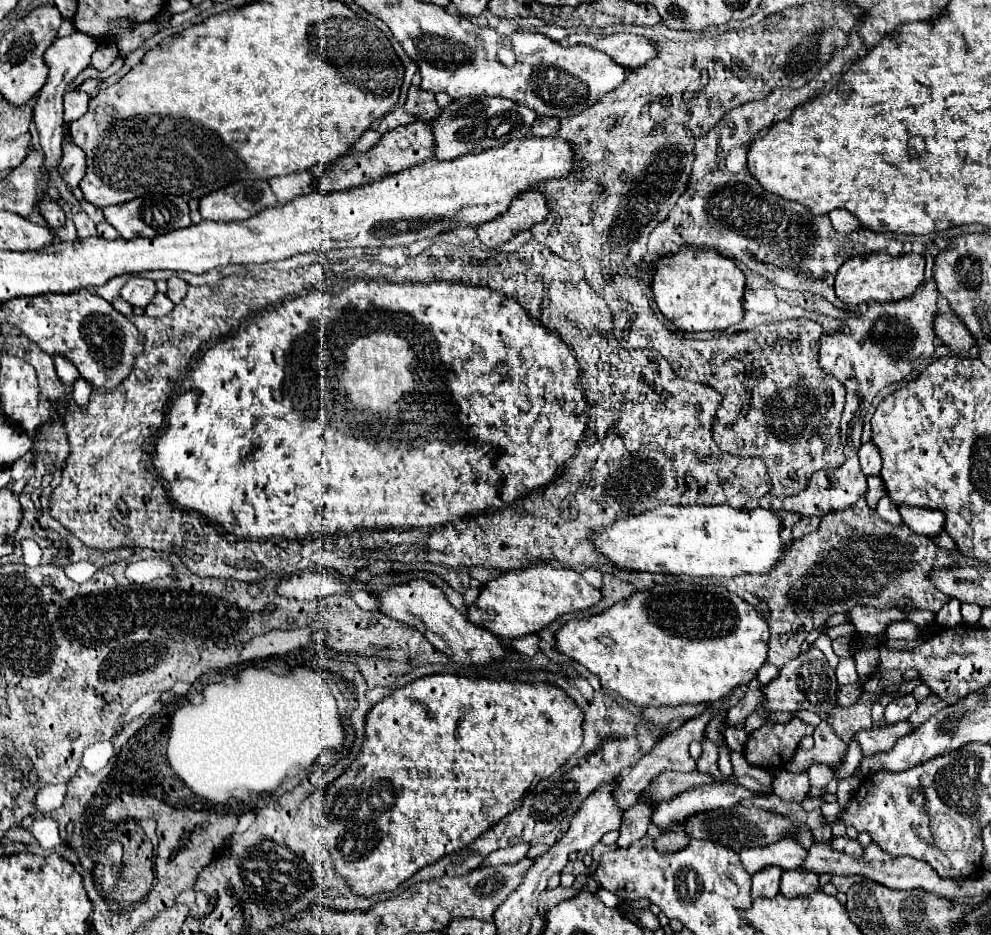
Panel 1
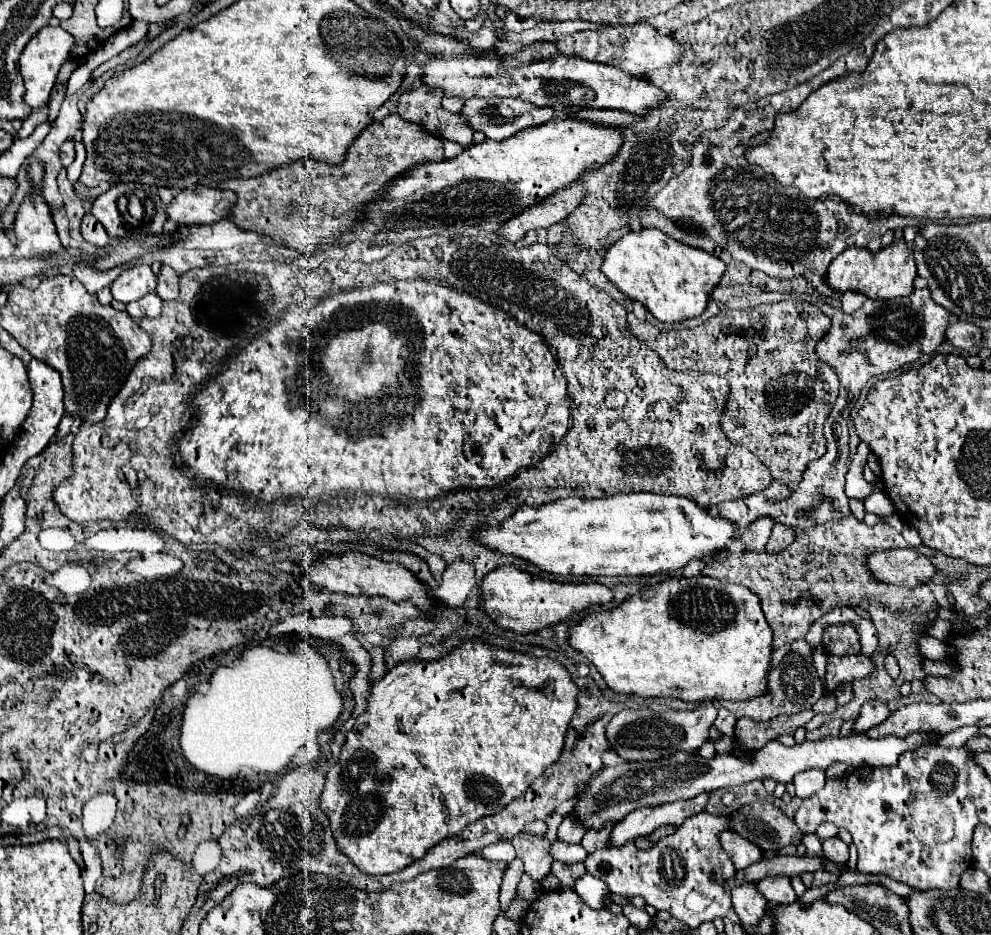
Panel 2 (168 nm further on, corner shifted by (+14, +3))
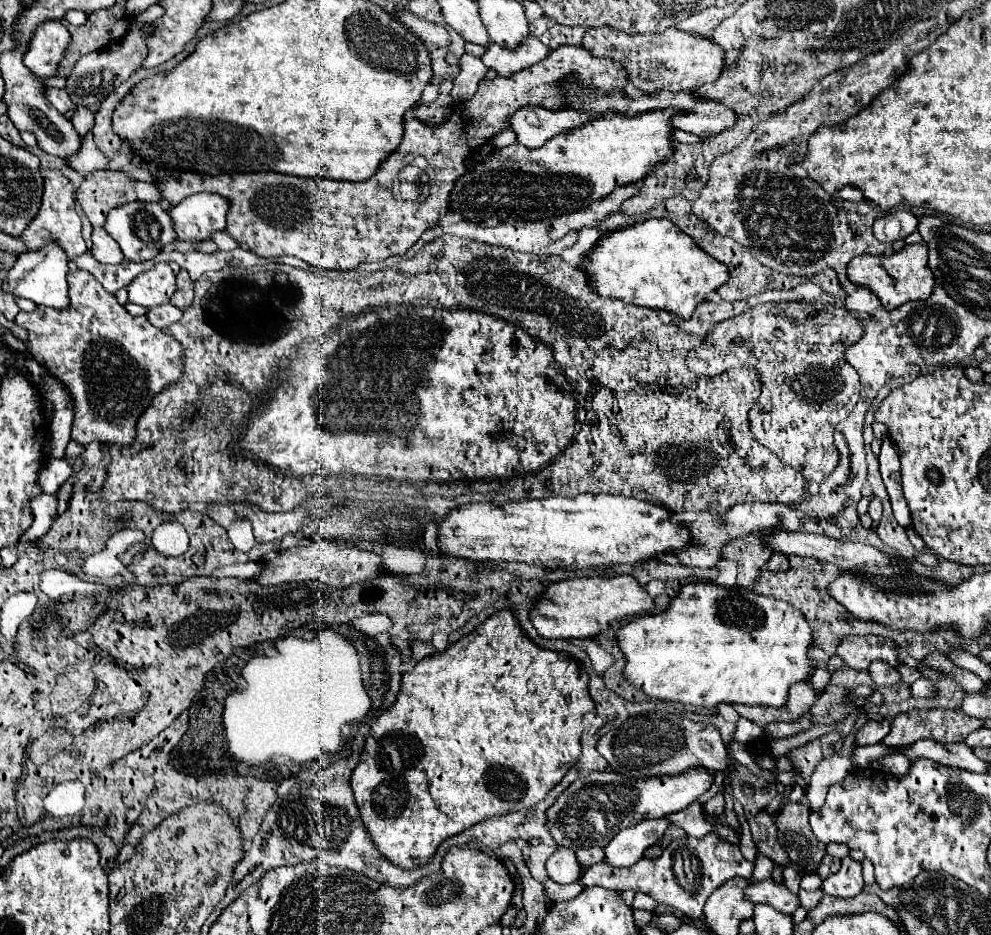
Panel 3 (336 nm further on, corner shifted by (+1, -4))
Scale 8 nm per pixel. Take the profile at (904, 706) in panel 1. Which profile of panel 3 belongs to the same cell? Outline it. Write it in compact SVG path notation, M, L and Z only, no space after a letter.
M882 719L882 721L866 721L866 725L862 729L858 729L856 733L856 745L876 745L880 743L886 735L890 733L890 721Z

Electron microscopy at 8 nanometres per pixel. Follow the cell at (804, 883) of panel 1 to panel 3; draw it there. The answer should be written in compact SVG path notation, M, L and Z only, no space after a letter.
M772 879L748 885L744 897L754 905L766 903L782 913L794 913L798 909L798 897L792 895L784 883L774 883Z

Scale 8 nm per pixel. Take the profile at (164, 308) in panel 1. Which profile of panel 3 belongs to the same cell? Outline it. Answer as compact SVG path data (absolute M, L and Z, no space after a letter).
M164 303L158 307L152 307L148 311L148 321L158 327L158 329L168 329L172 323L176 323L182 317L182 311L178 307L174 307L172 303Z

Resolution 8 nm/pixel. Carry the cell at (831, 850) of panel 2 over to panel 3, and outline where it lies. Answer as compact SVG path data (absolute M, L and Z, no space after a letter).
M850 857L842 859L842 867L836 875L828 877L822 881L822 891L826 895L834 895L834 897L856 897L864 887L864 879L862 879L862 865Z

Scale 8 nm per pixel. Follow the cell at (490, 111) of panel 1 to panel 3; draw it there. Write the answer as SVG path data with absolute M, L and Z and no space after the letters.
M524 107L510 119L510 129L516 131L518 143L528 149L542 147L550 137L556 137L562 131L578 129L592 119L604 117L606 113L594 111L580 111L580 109L566 109L566 111L546 111L542 107Z

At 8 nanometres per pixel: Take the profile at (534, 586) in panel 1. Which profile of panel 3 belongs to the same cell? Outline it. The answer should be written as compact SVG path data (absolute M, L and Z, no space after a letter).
M632 575L616 577L576 577L550 583L532 611L532 623L548 639L586 639L598 637L612 623L654 611L654 597Z

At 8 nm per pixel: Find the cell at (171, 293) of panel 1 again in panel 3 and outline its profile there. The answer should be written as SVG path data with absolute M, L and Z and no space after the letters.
M182 269L178 273L178 289L176 289L176 293L172 295L170 301L172 301L172 305L180 307L182 311L192 305L192 301L194 301L194 283L192 283L188 271Z

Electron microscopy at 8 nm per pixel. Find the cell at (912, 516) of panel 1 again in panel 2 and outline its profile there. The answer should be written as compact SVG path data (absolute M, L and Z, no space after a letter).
M877 488L873 494L869 494L869 498L865 498L865 510L871 514L877 514L881 518L895 514L893 502L889 500L889 496L881 488Z

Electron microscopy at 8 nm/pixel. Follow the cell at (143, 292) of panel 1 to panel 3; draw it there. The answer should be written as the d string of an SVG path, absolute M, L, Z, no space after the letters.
M156 263L152 269L140 273L128 285L130 301L144 307L168 303L174 291L176 291L176 273L170 269L168 263Z

